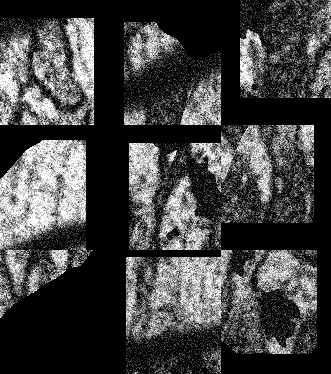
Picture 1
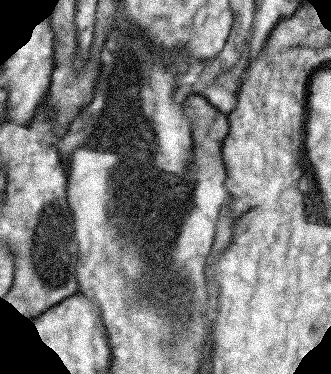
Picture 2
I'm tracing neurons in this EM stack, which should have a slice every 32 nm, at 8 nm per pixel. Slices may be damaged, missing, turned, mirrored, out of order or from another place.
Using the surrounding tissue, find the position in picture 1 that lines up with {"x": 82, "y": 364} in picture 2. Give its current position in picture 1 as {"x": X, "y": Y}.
{"x": 154, "y": 42}

